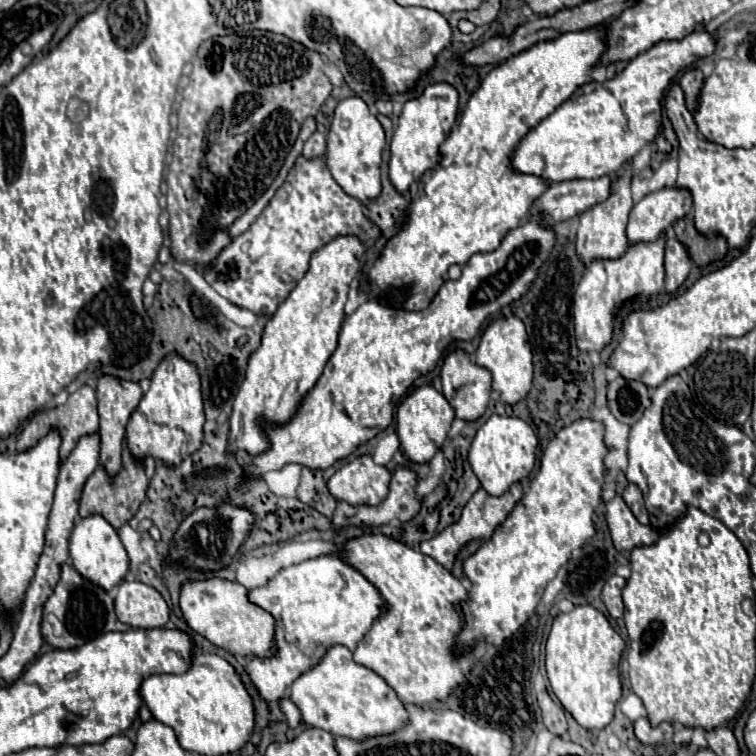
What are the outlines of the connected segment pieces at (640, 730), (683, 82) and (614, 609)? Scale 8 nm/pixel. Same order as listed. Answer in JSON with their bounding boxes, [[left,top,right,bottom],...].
[[634,718,654,744],[680,68,704,114],[602,576,626,618]]

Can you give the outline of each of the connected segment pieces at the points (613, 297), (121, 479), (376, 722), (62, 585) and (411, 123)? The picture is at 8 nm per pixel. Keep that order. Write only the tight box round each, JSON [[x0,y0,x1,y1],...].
[[574,236,664,352],[78,448,148,530],[290,646,408,740],[44,564,130,650],[388,84,458,194]]

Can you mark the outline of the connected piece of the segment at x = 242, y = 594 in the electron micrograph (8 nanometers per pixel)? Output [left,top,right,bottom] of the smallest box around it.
[180,578,274,656]

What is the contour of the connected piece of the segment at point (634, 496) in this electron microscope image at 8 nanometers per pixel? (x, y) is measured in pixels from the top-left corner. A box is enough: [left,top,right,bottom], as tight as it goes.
[622,484,648,524]

